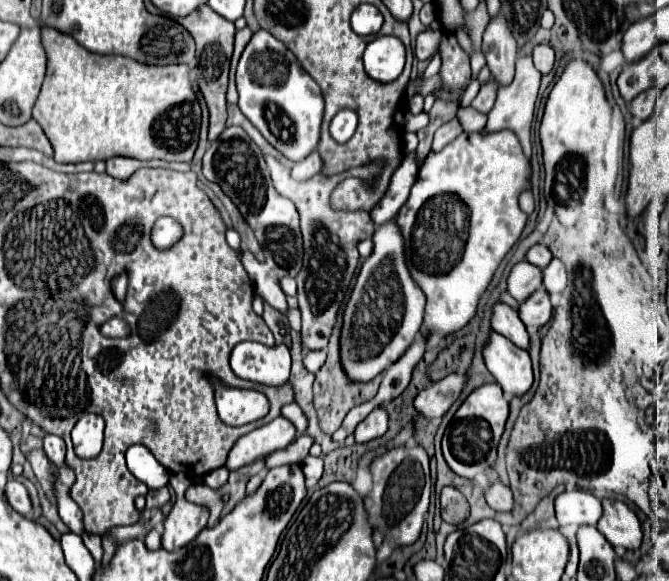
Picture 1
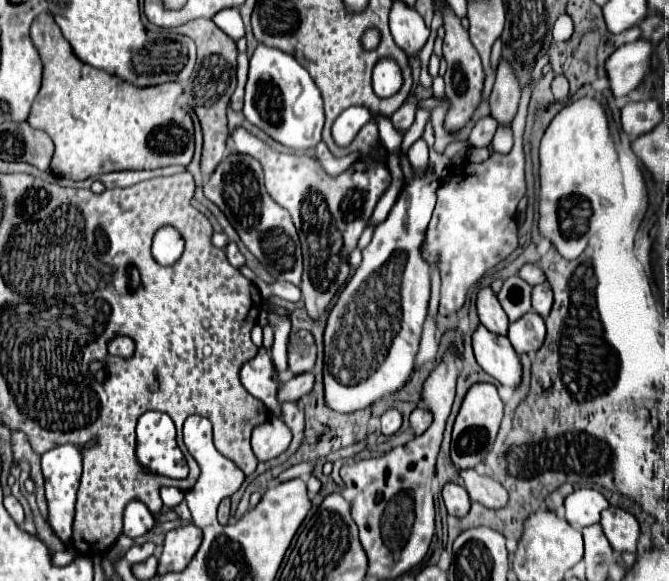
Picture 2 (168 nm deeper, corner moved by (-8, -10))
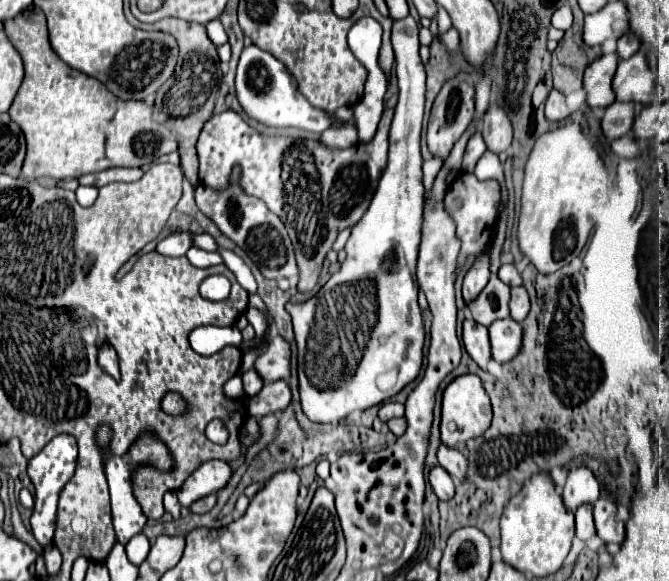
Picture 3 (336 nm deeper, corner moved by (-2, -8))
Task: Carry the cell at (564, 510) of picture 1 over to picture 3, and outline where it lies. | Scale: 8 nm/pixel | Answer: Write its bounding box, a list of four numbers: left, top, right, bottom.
[562,466,600,512]

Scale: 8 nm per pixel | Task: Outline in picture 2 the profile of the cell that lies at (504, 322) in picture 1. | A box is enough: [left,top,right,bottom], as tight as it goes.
[478,288,510,336]

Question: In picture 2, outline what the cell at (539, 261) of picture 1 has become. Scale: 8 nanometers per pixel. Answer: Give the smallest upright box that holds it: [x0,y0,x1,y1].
[518,264,546,286]

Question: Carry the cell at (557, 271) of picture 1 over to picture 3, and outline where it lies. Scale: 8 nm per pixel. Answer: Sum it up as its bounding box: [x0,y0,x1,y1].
[508,286,528,322]

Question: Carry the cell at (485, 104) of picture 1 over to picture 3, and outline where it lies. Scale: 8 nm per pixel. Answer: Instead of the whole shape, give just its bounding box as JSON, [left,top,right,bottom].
[462,132,486,172]

